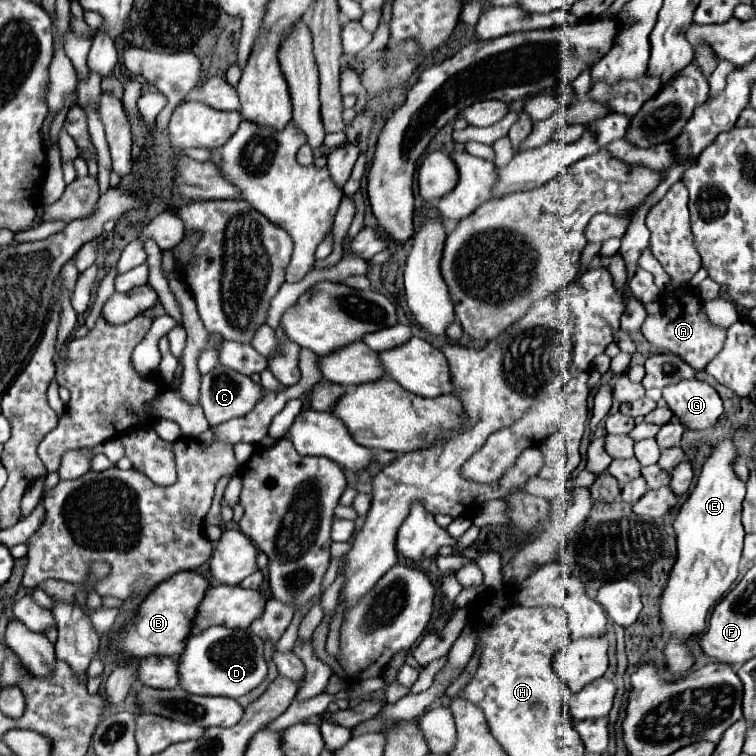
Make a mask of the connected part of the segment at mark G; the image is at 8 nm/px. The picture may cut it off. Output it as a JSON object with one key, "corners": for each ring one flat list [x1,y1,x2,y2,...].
{"corners":[[682,380,668,386,664,390,664,400,688,430,706,430,714,426,724,410,718,392,700,380]]}

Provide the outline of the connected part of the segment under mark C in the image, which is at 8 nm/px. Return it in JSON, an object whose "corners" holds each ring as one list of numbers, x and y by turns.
{"corners":[[218,364,212,372,208,372,202,378,202,388,200,388,200,404,204,408,204,414,210,422,210,426,218,426,222,422,228,422,232,418,242,418,244,414,248,414,260,398,264,398,264,388,256,382,252,382,252,378,236,372,236,370,228,370,226,366]]}

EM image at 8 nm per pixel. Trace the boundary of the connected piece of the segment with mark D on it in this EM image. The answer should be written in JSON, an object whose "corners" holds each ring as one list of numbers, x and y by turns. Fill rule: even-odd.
{"corners":[[212,626,200,634,192,634,178,658,178,688,190,694,240,698,254,690,268,674,264,660,264,644,250,630,230,630]]}

